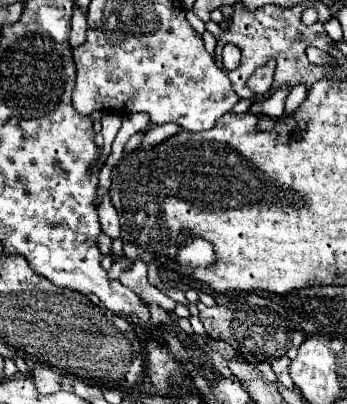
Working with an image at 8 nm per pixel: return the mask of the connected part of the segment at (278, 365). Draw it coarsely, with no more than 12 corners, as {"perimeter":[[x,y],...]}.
{"perimeter":[[286,355],[272,361],[274,373],[286,387],[294,387],[288,375]]}

